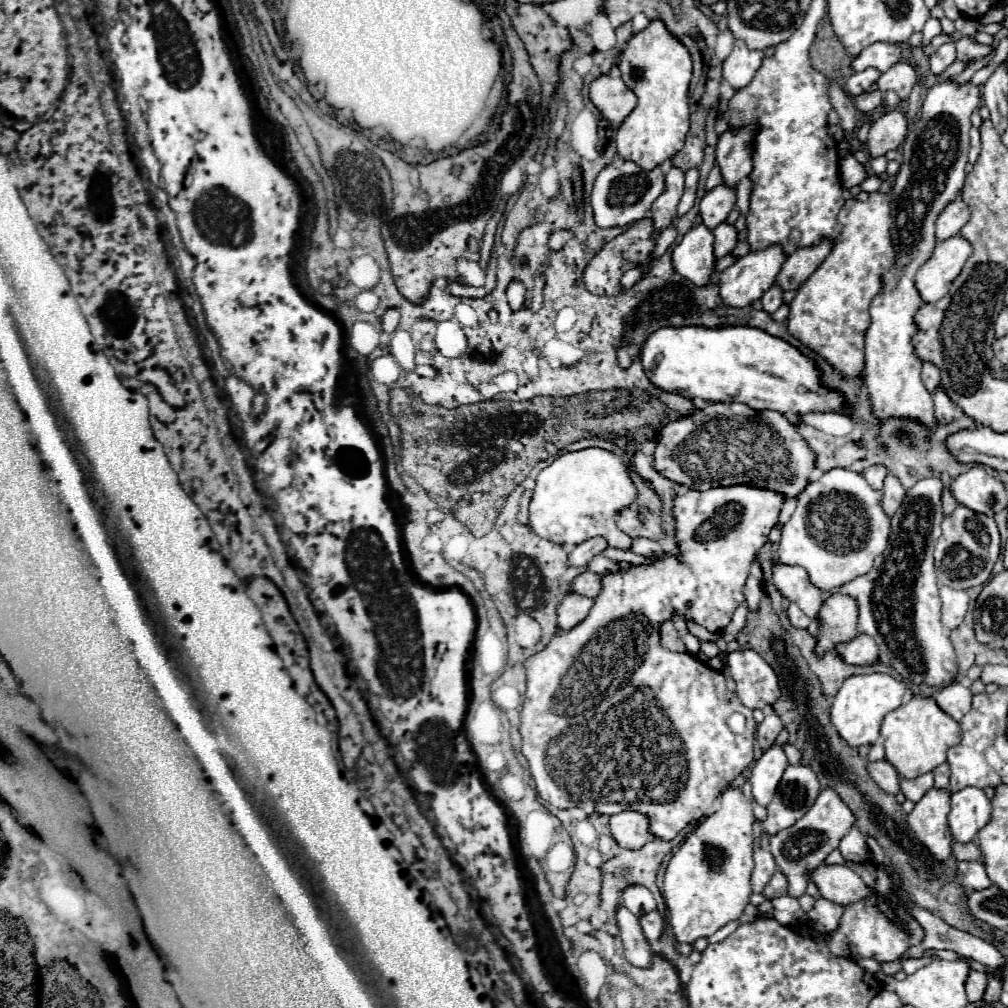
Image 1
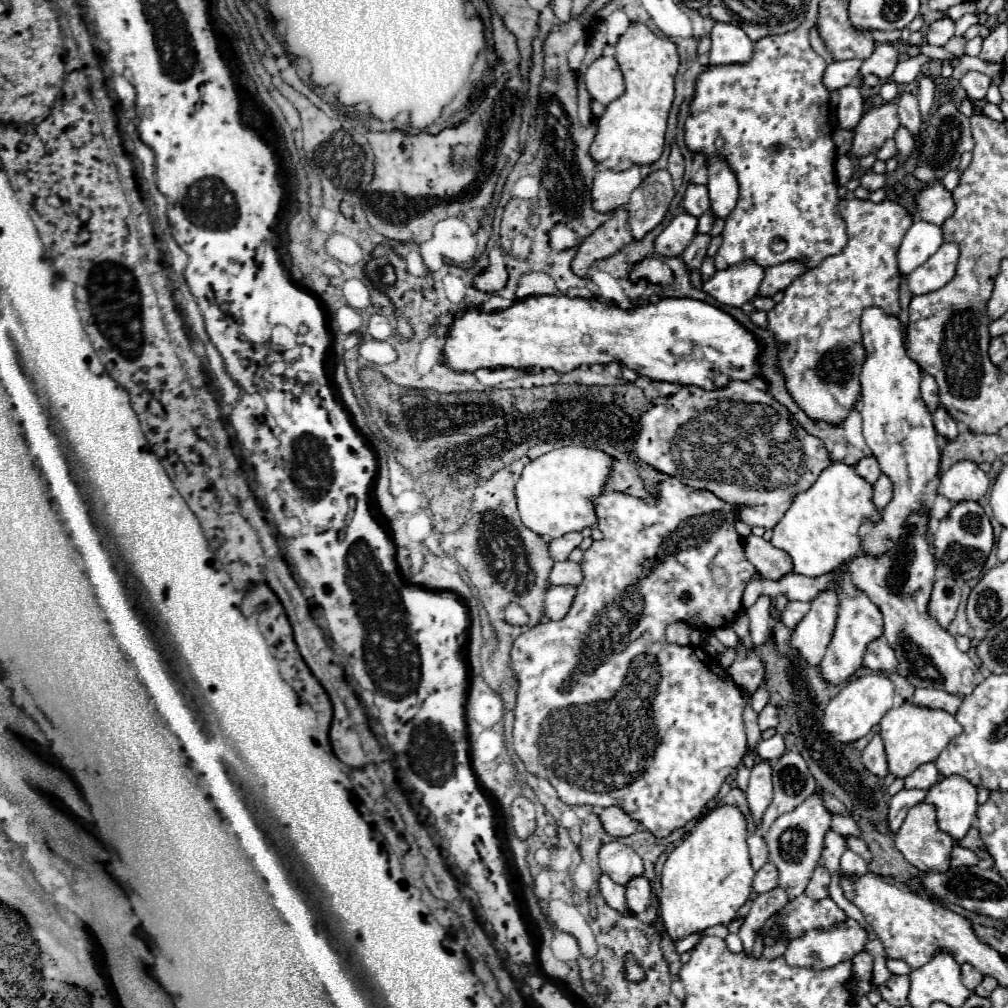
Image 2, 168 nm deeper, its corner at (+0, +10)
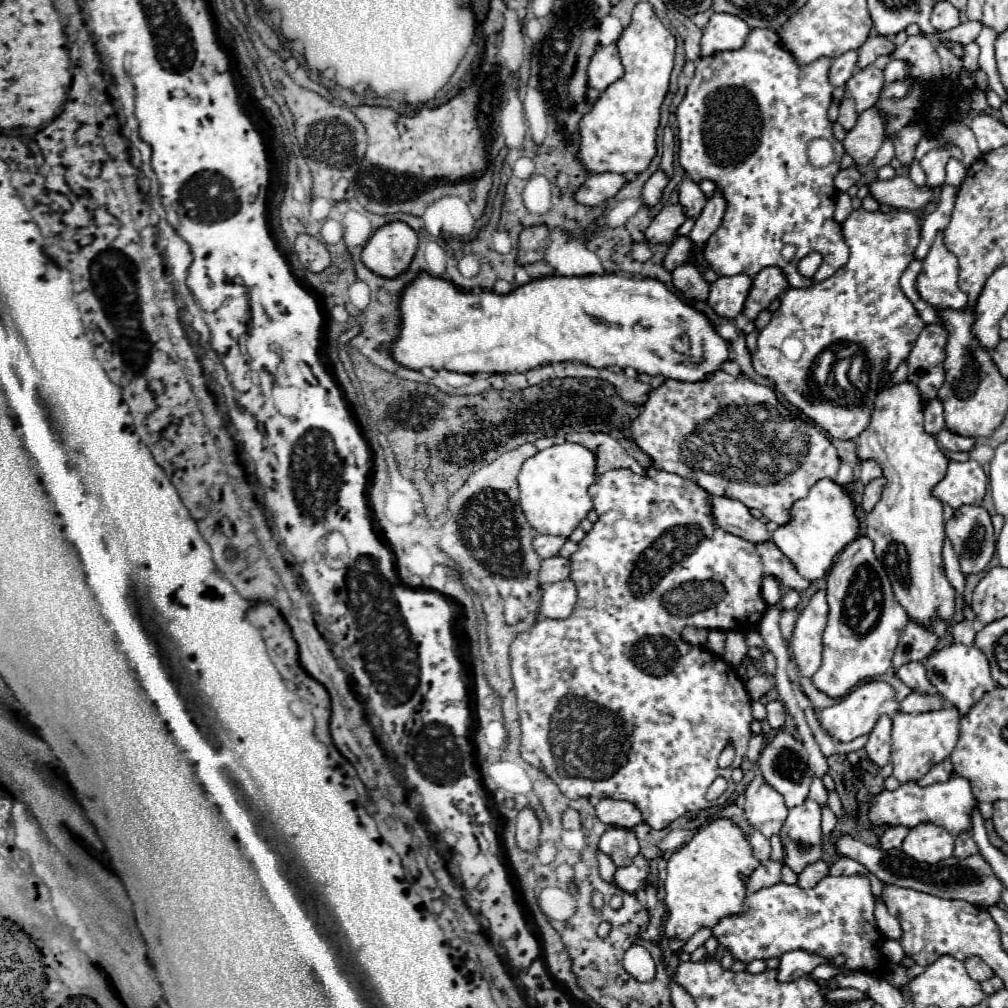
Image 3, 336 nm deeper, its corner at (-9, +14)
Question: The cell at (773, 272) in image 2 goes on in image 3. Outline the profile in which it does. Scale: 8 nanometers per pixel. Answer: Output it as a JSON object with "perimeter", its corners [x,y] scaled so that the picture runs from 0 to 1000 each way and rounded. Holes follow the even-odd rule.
{"perimeter":[[[769,266],[755,268],[747,276],[747,284],[745,284],[743,294],[739,298],[737,312],[743,317],[749,317],[751,312],[755,308],[759,308],[765,302],[765,298],[771,296],[773,292],[777,292],[779,288],[781,288],[781,284],[777,284],[777,272],[773,272],[773,268],[769,268]]]}

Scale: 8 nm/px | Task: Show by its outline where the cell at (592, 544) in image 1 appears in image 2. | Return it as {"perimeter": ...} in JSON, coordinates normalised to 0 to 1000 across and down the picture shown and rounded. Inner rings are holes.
{"perimeter":[[[565,528],[565,530],[560,530],[560,532],[552,534],[552,536],[548,536],[546,538],[546,552],[550,556],[562,556],[565,552],[565,548],[575,542],[577,534],[579,532],[575,528]]]}

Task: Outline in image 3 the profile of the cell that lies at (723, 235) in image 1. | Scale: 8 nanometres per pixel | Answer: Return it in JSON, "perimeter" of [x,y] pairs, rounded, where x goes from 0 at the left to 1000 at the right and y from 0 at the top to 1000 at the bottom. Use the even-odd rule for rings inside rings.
{"perimeter":[[[672,234],[668,242],[664,242],[664,248],[658,256],[658,266],[668,270],[672,264],[682,260],[682,252],[686,252],[686,240],[682,240],[682,234]]]}

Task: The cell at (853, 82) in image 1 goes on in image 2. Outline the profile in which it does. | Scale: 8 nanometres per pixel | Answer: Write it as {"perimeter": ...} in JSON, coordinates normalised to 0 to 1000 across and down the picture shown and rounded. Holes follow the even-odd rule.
{"perimeter":[[[837,60],[837,62],[827,62],[819,67],[817,73],[817,83],[821,85],[821,89],[831,89],[835,85],[845,83],[851,73],[853,73],[853,65],[855,60]]]}

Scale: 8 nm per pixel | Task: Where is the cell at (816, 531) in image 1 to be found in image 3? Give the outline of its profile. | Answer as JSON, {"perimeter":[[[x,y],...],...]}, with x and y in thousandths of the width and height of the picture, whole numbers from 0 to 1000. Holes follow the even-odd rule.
{"perimeter":[[[813,476],[799,494],[791,496],[785,504],[785,516],[767,528],[769,542],[787,558],[789,565],[801,573],[811,575],[820,569],[828,552],[852,532],[852,520],[848,510],[846,490],[840,490],[828,478]]]}

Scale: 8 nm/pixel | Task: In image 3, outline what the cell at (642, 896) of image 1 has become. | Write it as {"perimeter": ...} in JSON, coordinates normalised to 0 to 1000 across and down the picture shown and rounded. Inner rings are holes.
{"perimeter":[[[604,821],[596,827],[594,843],[598,843],[612,859],[622,859],[622,855],[634,847],[632,829],[622,821]]]}

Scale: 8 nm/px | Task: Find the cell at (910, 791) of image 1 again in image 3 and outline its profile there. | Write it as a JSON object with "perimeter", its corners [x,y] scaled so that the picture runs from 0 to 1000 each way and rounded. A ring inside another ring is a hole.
{"perimeter":[[[936,754],[932,758],[928,758],[914,774],[910,774],[912,780],[922,780],[928,776],[939,776],[945,770],[945,758],[941,754]]]}

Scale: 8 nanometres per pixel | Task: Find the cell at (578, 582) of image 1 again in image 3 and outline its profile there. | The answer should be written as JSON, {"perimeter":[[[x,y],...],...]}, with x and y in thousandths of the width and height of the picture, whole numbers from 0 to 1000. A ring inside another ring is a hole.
{"perimeter":[[[549,552],[549,554],[537,556],[537,563],[535,563],[535,579],[537,579],[537,581],[543,581],[543,579],[553,577],[553,575],[563,575],[563,569],[564,569],[563,554]]]}

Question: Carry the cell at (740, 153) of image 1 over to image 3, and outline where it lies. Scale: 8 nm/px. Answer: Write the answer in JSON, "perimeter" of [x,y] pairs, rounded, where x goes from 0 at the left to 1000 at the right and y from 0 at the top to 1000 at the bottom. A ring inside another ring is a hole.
{"perimeter":[[[713,188],[707,192],[705,198],[701,198],[701,204],[697,206],[697,210],[691,214],[688,228],[684,230],[684,238],[688,240],[688,248],[686,248],[686,260],[688,256],[693,252],[695,244],[701,240],[701,236],[713,226],[713,220],[717,216],[717,208],[719,208],[719,200],[717,194],[713,192]]]}

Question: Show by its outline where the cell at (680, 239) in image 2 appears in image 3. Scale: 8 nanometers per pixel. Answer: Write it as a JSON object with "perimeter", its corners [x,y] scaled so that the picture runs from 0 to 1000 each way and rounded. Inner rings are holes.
{"perimeter":[[[664,202],[660,204],[650,218],[644,222],[644,226],[640,228],[640,236],[646,242],[658,242],[658,240],[668,240],[670,236],[670,228],[678,222],[680,212],[678,206],[674,202]]]}

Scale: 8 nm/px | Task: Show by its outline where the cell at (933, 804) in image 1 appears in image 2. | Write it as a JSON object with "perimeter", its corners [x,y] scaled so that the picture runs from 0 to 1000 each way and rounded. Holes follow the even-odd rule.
{"perimeter":[[[913,796],[901,804],[891,827],[889,839],[897,847],[897,851],[917,865],[938,865],[942,861],[942,845],[946,841],[946,831],[931,821],[929,815],[929,800],[921,796]]]}

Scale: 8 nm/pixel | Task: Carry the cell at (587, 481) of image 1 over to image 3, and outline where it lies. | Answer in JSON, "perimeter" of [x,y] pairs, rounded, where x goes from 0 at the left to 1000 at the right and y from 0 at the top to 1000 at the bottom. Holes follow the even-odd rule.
{"perimeter":[[[553,440],[523,454],[513,470],[515,502],[523,518],[535,530],[564,532],[574,518],[584,510],[588,498],[582,490],[582,482],[590,478],[590,450],[574,440]]]}

